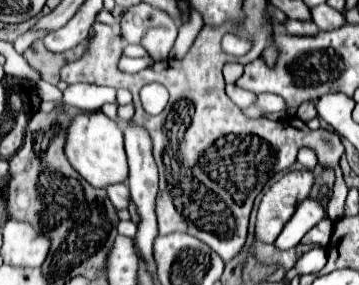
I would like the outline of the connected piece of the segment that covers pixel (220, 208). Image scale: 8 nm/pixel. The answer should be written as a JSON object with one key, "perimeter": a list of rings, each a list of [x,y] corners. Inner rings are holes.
{"perimeter":[[[97,21],[93,23],[85,53],[61,69],[61,79],[65,83],[93,83],[131,91],[135,105],[131,121],[147,129],[153,141],[153,157],[159,167],[159,195],[155,201],[159,233],[189,233],[207,243],[223,261],[229,261],[245,245],[249,213],[267,179],[277,171],[289,169],[303,147],[315,151],[319,165],[339,171],[343,143],[335,131],[311,131],[303,121],[297,125],[295,117],[283,117],[283,121],[247,119],[225,93],[221,69],[229,61],[239,61],[223,53],[221,37],[225,33],[235,33],[233,25],[203,25],[183,59],[159,61],[143,73],[127,75],[117,69],[123,43],[119,33]],[[153,81],[163,83],[171,95],[169,105],[159,115],[145,113],[139,101],[139,89]],[[167,151],[171,151],[187,171],[167,171],[167,167],[163,167],[163,155],[167,155]],[[239,167],[255,167],[255,171],[239,171]]]}

